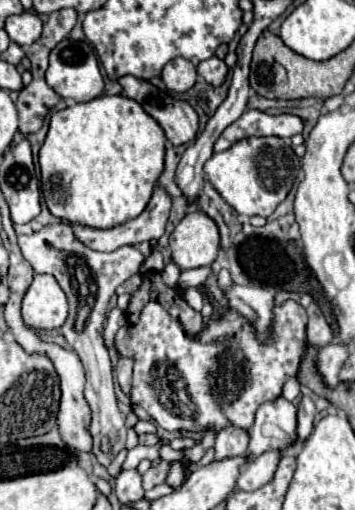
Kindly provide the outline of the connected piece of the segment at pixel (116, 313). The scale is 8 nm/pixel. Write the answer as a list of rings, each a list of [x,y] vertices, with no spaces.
[[[112,309],[110,311],[110,315],[108,315],[108,321],[106,321],[106,329],[104,329],[104,333],[114,333],[116,335],[116,331],[122,327],[126,323],[126,313],[122,311],[122,309]]]

